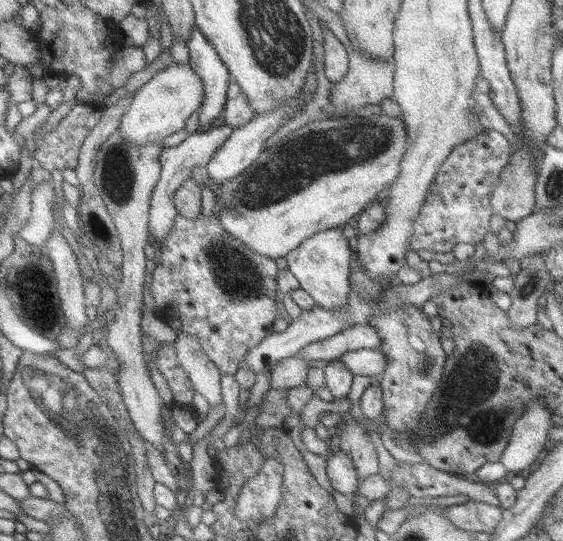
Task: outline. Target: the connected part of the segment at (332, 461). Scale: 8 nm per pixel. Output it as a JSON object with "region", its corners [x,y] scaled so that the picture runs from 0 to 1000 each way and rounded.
{"region":[[[597,834],[590,839],[579,850],[577,872],[591,908],[600,908],[607,915],[631,909],[634,896],[632,867],[611,837]]]}

